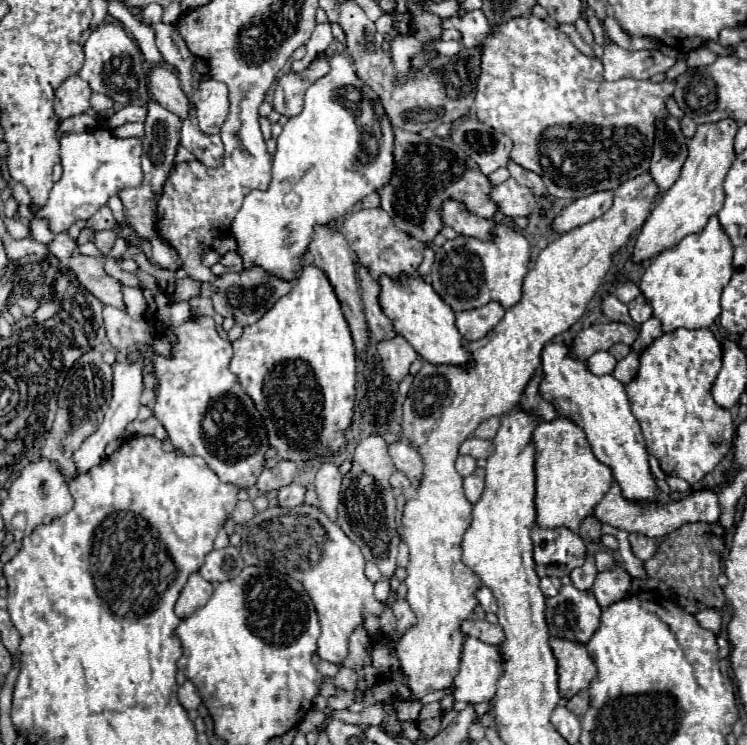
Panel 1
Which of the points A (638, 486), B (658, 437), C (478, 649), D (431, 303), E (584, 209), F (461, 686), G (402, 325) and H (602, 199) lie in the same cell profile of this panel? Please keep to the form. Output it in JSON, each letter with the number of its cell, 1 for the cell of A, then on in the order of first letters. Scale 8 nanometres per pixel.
{"A":1,"B":2,"C":3,"D":4,"E":5,"F":3,"G":4,"H":5}

